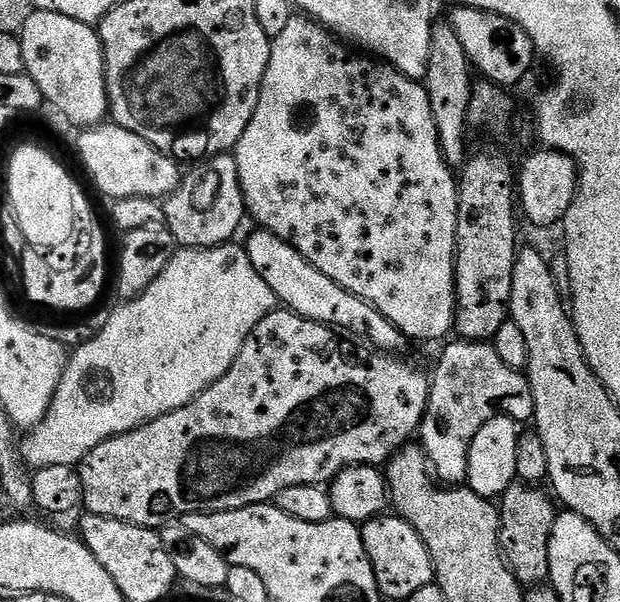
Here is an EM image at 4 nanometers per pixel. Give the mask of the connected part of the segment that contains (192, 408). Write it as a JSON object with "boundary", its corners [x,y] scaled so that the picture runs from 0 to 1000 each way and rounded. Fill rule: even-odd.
{"boundary":[[[445,515],[437,518],[395,561],[395,575],[389,575],[389,588],[369,608],[369,615],[340,645],[331,646],[311,668],[292,674],[292,681],[279,681],[260,694],[244,698],[224,711],[208,714],[194,724],[176,728],[163,734],[124,776],[131,794],[134,816],[132,842],[148,857],[182,860],[203,870],[219,870],[229,877],[261,879],[277,869],[284,860],[294,860],[313,850],[355,850],[356,847],[389,847],[395,841],[427,837],[442,832],[453,814],[466,814],[466,807],[492,807],[494,804],[526,806],[540,796],[550,781],[568,777],[577,771],[600,774],[623,772],[645,746],[665,736],[666,726],[674,719],[676,703],[689,679],[689,658],[695,653],[690,620],[682,620],[669,605],[655,605],[644,598],[642,590],[626,588],[610,581],[592,585],[571,585],[558,578],[544,556],[542,547],[527,545],[523,538],[498,535],[498,528],[485,528],[477,518]]]}

